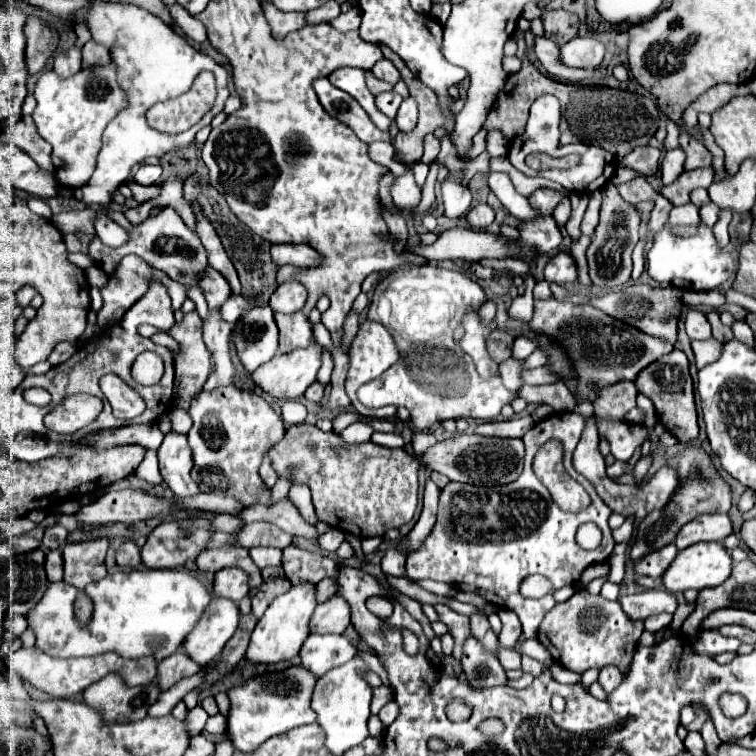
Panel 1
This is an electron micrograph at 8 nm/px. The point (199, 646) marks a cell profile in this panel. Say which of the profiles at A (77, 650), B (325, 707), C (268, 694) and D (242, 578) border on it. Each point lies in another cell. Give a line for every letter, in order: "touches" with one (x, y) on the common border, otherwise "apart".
A: touches (196, 623)
B: apart
C: apart
D: touches (226, 598)

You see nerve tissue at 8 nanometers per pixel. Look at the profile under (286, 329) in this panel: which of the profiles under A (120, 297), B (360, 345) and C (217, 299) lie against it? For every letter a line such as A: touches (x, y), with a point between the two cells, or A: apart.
A: apart
B: apart
C: apart

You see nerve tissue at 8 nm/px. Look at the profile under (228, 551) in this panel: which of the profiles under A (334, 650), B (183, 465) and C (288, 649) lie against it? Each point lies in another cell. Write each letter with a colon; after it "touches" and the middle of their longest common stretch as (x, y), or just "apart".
A: apart
B: apart
C: apart

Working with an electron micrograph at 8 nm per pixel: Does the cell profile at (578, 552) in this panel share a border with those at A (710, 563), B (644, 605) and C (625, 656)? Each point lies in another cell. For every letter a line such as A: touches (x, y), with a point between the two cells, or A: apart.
A: apart
B: apart
C: touches (543, 618)

